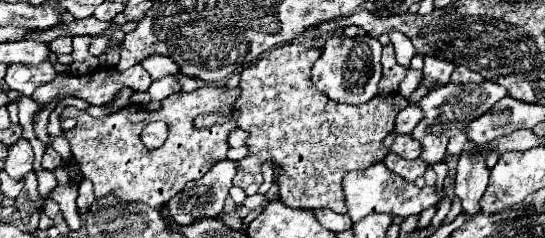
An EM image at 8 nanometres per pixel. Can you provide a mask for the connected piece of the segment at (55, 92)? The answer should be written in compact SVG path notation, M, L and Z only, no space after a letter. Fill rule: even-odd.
M133 65L131 69L127 71L115 71L113 67L99 67L95 69L91 75L71 75L71 73L65 73L65 75L57 75L53 81L41 85L35 93L33 93L33 99L43 107L45 103L49 103L51 99L55 97L81 97L85 99L87 103L91 105L105 105L113 99L113 95L121 89L121 87L131 87L133 91L147 91L151 85L151 79L149 79L149 73L143 69L143 65Z

